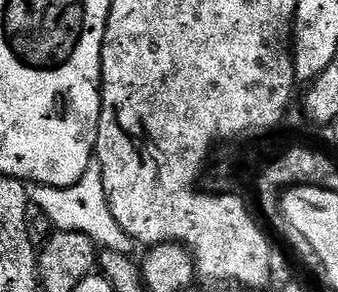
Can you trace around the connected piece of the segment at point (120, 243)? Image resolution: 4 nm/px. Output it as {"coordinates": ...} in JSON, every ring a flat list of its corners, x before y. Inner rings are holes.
{"coordinates":[[95,159,90,162,90,166,86,166,86,174,82,174,82,178,74,182,74,186,51,188,45,184,32,184,28,188,28,199,44,211,44,216,53,224,53,229,86,234,100,250,120,252,123,256,132,256,134,250,137,251,136,241,128,237,126,230,122,230,122,226,114,222,114,214,110,214,106,190,102,186,102,170]]}

